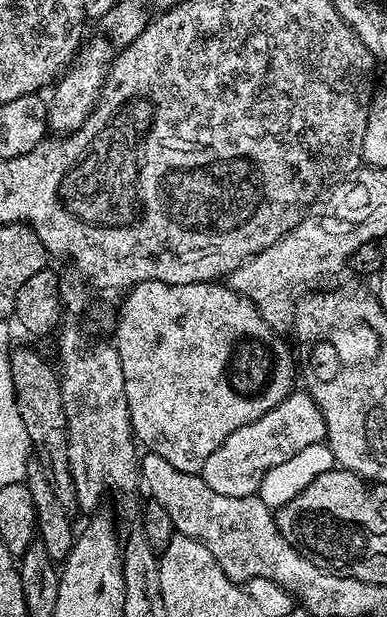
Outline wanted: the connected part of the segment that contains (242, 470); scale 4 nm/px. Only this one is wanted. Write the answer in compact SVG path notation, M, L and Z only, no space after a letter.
M295 389L286 399L280 401L273 409L269 409L269 413L257 417L257 421L249 425L241 425L241 429L233 429L233 433L229 433L229 437L225 437L225 441L217 445L213 453L209 453L209 461L205 461L201 474L209 489L214 489L217 493L225 493L225 497L249 497L258 492L261 477L269 469L273 469L273 465L281 465L281 461L289 461L293 453L301 453L301 449L314 443L322 443L326 438L325 417L315 404L315 398L307 394L306 390Z

